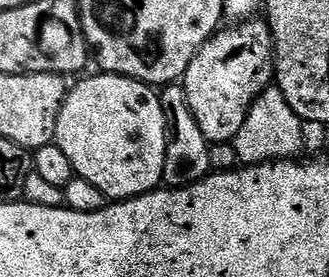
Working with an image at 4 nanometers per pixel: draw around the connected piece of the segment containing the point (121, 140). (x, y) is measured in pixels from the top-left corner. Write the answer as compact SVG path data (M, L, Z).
M99 72L97 76L83 76L83 81L67 92L56 119L54 141L60 151L68 155L75 174L104 191L107 199L114 203L133 201L135 197L153 193L162 185L167 138L162 98L144 81L122 77L118 73Z

